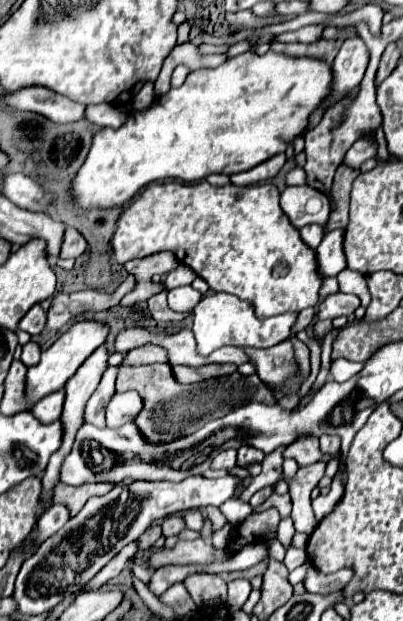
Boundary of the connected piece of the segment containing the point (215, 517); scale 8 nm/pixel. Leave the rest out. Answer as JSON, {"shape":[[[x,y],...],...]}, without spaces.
{"shape":[[[209,507],[209,509],[207,509],[207,517],[209,517],[209,521],[213,523],[213,533],[219,531],[221,527],[225,527],[225,523],[227,523],[225,515],[223,515],[217,507]]]}

